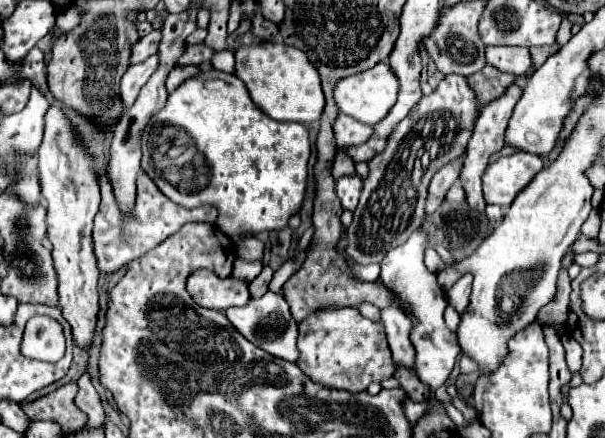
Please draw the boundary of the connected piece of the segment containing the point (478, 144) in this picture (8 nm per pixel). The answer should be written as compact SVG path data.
M511 84L507 92L503 92L499 98L495 98L495 102L489 102L489 106L485 106L481 110L481 116L477 118L477 124L475 124L475 130L473 130L473 136L469 140L469 146L467 146L467 158L463 162L463 170L461 170L461 186L465 190L465 198L467 198L467 204L477 210L477 212L485 212L485 200L483 196L479 194L479 182L481 182L481 174L485 172L487 164L489 164L489 158L499 152L503 146L505 146L505 130L507 130L507 122L511 118L511 110L515 108L515 102L519 102L519 94L523 94L523 90L517 86L517 84Z

